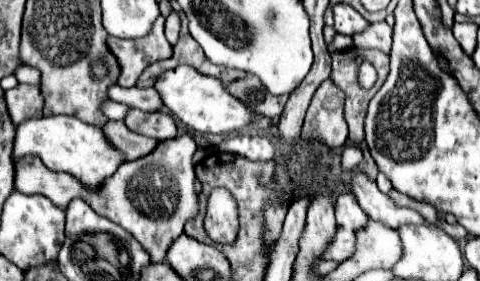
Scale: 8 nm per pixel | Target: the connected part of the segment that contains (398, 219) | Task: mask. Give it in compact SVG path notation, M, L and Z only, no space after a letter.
M355 174L353 180L351 180L351 186L353 186L353 194L355 194L359 206L367 212L367 216L371 220L377 220L377 222L385 224L387 228L399 230L405 224L415 224L415 226L427 224L427 220L417 210L397 206L365 174Z

